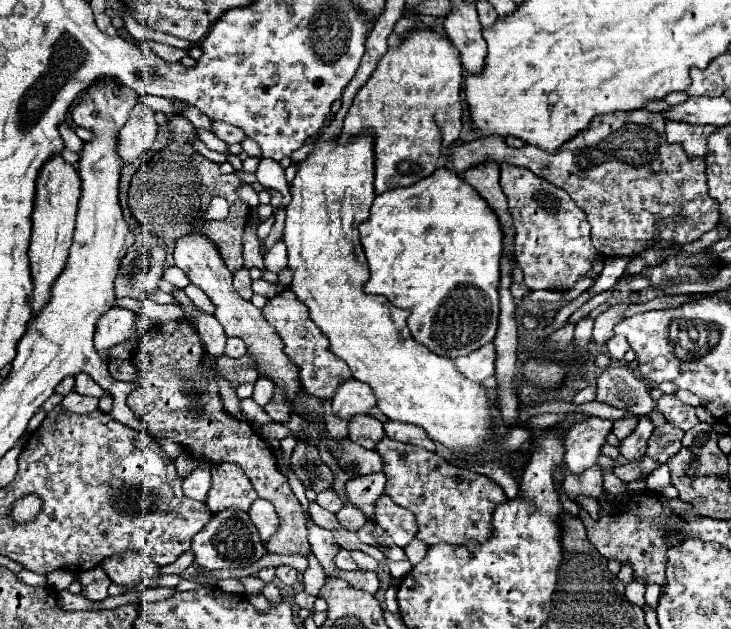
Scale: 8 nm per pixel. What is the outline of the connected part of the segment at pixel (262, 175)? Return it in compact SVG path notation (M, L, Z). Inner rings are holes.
M261 158L255 174L257 174L257 182L261 182L265 188L275 188L283 194L283 202L279 208L285 208L289 204L291 194L289 194L289 186L285 182L285 170L281 168L281 164L269 158Z

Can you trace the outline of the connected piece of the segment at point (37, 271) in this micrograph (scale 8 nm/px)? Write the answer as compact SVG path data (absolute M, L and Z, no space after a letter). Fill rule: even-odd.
M61 154L51 156L37 178L37 190L35 190L35 202L33 202L33 228L31 228L31 242L29 242L29 260L31 260L31 276L33 276L33 294L31 294L31 308L33 314L45 306L49 300L49 288L53 280L63 272L67 254L73 242L73 230L75 230L75 214L77 214L77 202L79 202L79 174L73 164L67 164Z

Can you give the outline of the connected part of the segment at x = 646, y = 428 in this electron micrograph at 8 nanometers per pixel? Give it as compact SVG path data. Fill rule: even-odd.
M643 416L643 418L639 420L637 430L621 442L619 452L621 452L625 458L629 458L629 460L639 460L639 458L643 458L645 452L647 452L647 440L649 440L649 436L653 434L653 430L655 430L655 426L653 426L651 418L649 418L649 416Z

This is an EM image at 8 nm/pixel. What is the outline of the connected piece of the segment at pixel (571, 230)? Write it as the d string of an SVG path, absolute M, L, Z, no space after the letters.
M501 166L501 188L509 200L515 224L515 260L523 270L523 282L533 290L555 286L553 278L581 278L593 266L597 250L591 244L585 212L569 194L523 166Z

